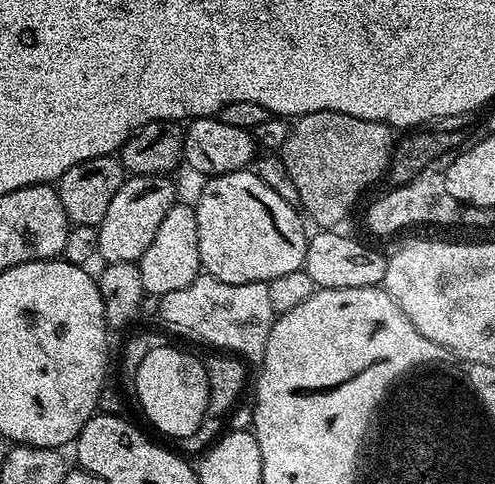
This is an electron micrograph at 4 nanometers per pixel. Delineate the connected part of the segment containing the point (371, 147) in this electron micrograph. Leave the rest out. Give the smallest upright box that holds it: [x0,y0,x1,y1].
[279,111,395,229]

